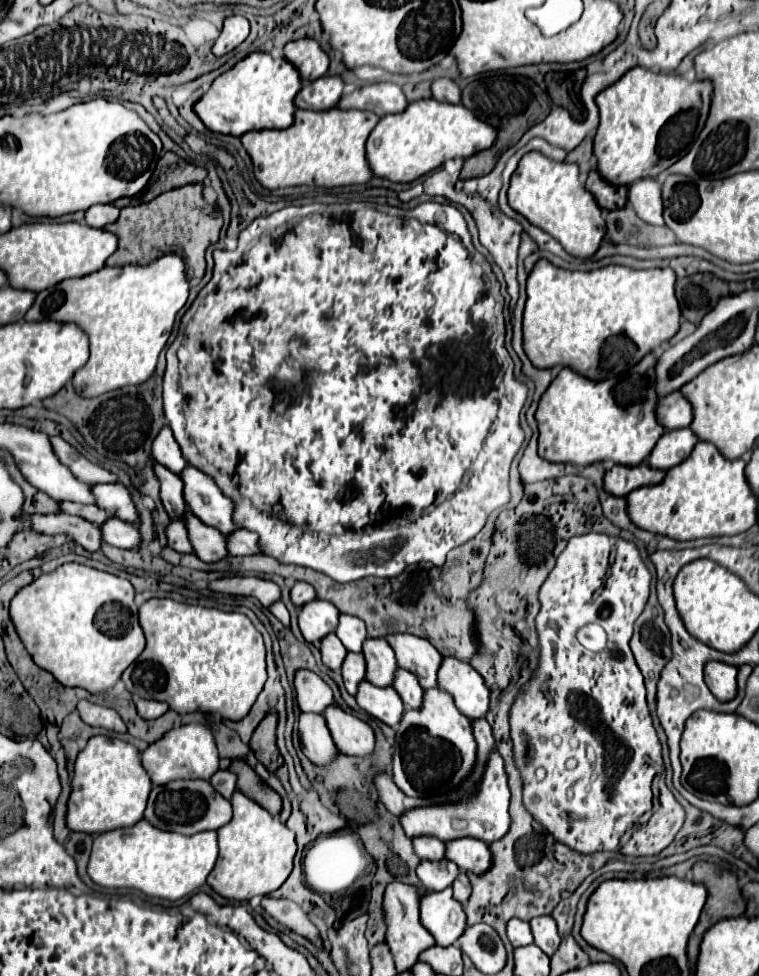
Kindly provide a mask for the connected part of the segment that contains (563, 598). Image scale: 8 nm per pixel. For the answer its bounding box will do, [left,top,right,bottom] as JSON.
[509,532,685,856]

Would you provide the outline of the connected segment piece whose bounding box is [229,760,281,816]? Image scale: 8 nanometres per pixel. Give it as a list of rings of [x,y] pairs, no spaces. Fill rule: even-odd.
[[[233,760],[229,770],[237,774],[237,790],[241,790],[247,798],[263,806],[271,816],[279,816],[281,812],[279,794],[273,788],[269,788],[245,760]]]

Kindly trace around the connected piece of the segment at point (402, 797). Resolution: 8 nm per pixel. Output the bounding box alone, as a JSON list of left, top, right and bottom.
[373,772,427,816]

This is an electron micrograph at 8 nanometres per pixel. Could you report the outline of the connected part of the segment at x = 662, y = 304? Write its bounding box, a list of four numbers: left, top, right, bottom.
[523,260,679,382]

